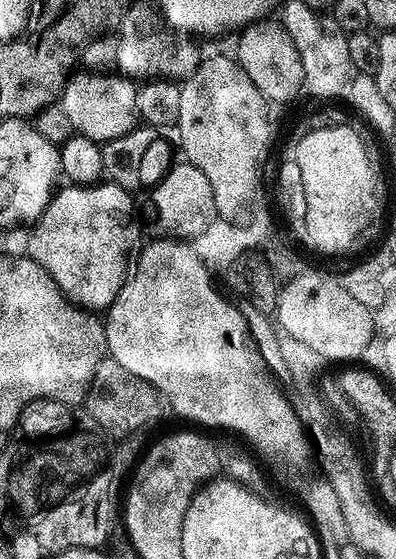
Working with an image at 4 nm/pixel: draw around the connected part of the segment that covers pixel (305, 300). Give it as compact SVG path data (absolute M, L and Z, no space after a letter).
M307 274L300 278L300 282L289 284L280 299L280 311L274 314L274 318L280 322L285 335L314 348L332 364L348 364L352 362L351 358L363 359L377 333L377 323L369 314L365 314L365 306L352 302L352 298L344 294L340 286L336 286L333 278L320 278L320 274Z

